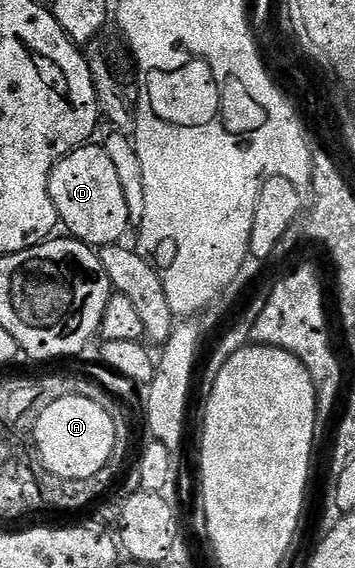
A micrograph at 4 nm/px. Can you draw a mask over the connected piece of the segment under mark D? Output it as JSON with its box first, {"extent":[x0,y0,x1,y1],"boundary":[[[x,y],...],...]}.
{"extent":[50,145,130,248],"boundary":[[[92,145],[72,150],[52,170],[50,200],[54,200],[56,217],[71,237],[93,248],[115,246],[125,241],[124,233],[130,227],[126,196],[122,196],[118,172],[110,156],[106,156],[103,145]]]}

